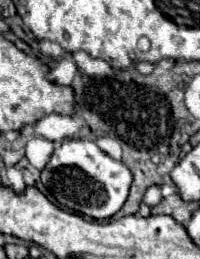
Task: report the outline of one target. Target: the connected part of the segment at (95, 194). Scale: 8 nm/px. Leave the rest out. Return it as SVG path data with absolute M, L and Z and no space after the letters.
M64 139L62 145L54 149L48 165L40 173L40 179L64 209L92 219L108 219L122 209L132 183L132 173L124 163L114 161L100 151L94 141Z

